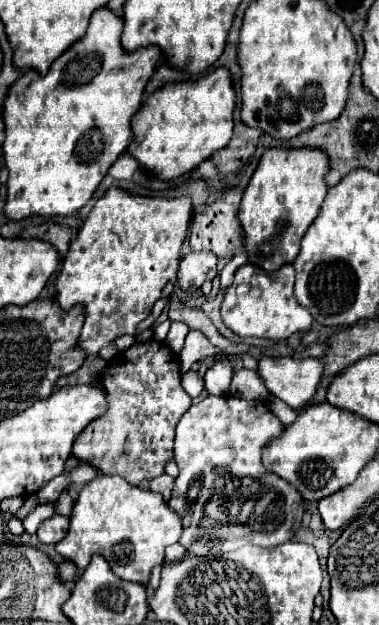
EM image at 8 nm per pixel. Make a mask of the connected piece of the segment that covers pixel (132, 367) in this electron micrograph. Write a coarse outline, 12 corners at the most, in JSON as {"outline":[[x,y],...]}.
{"outline":[[165,343],[99,383],[109,409],[73,455],[131,485],[159,477],[193,399]]}

